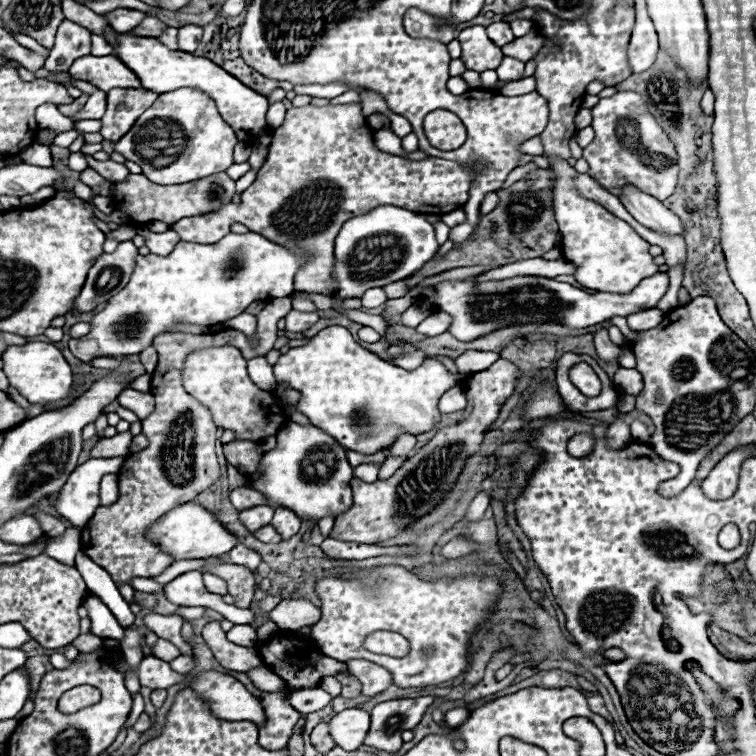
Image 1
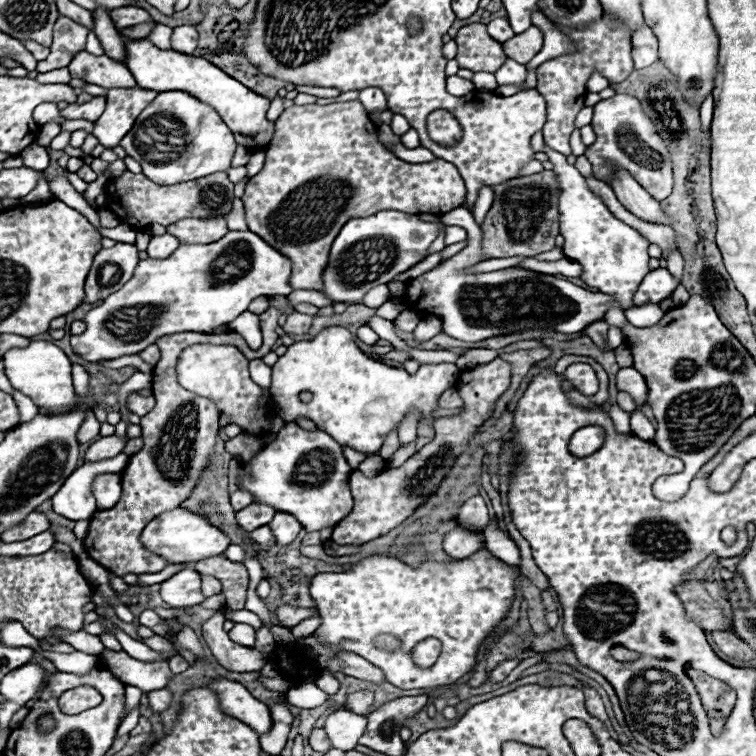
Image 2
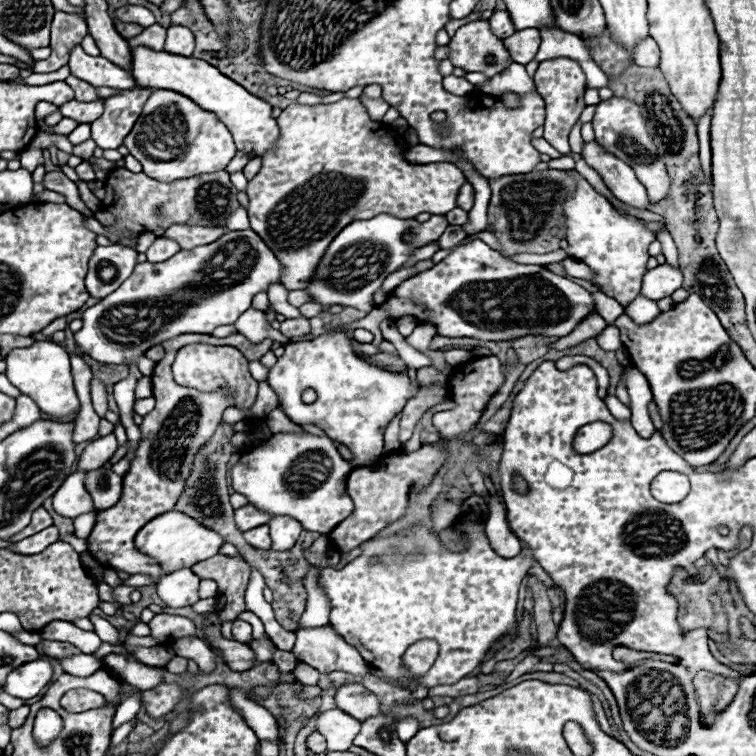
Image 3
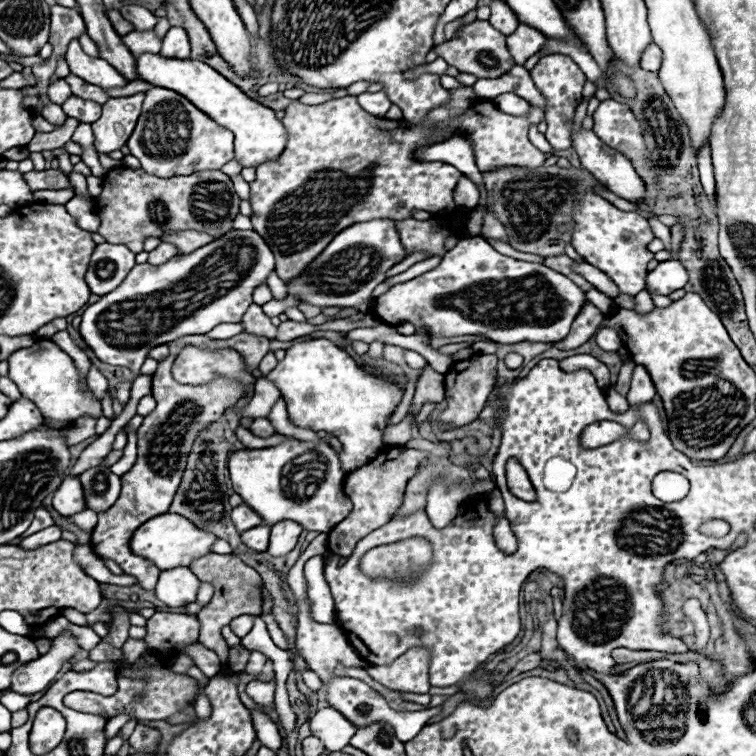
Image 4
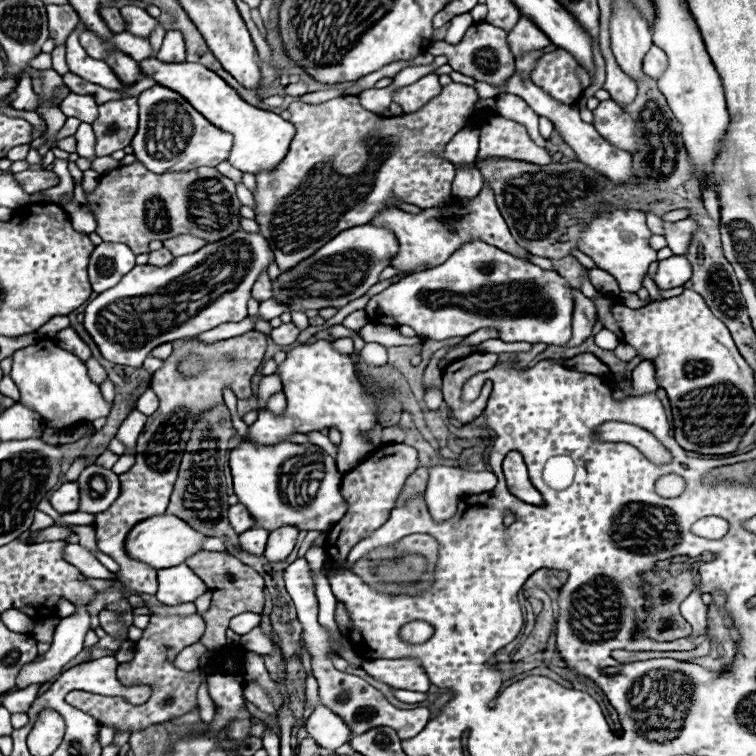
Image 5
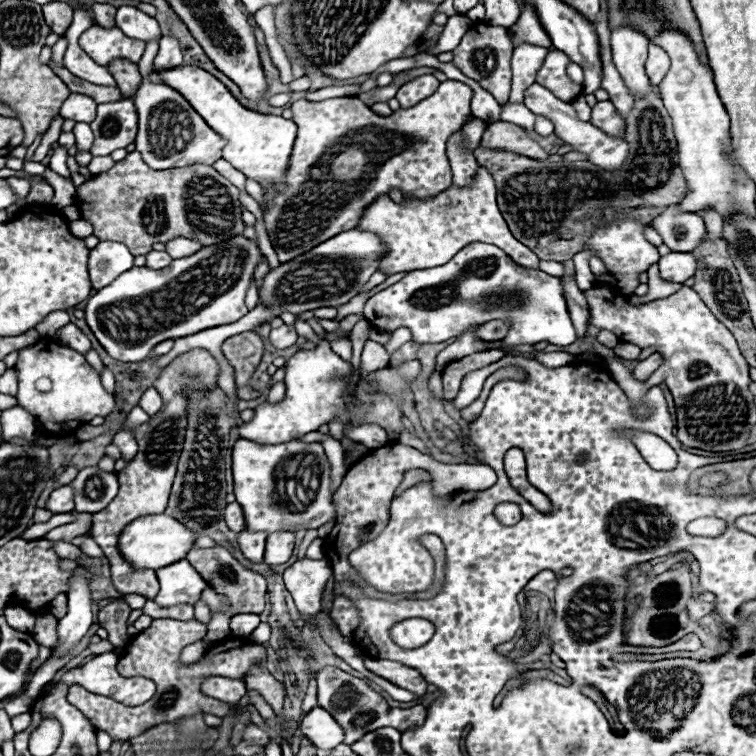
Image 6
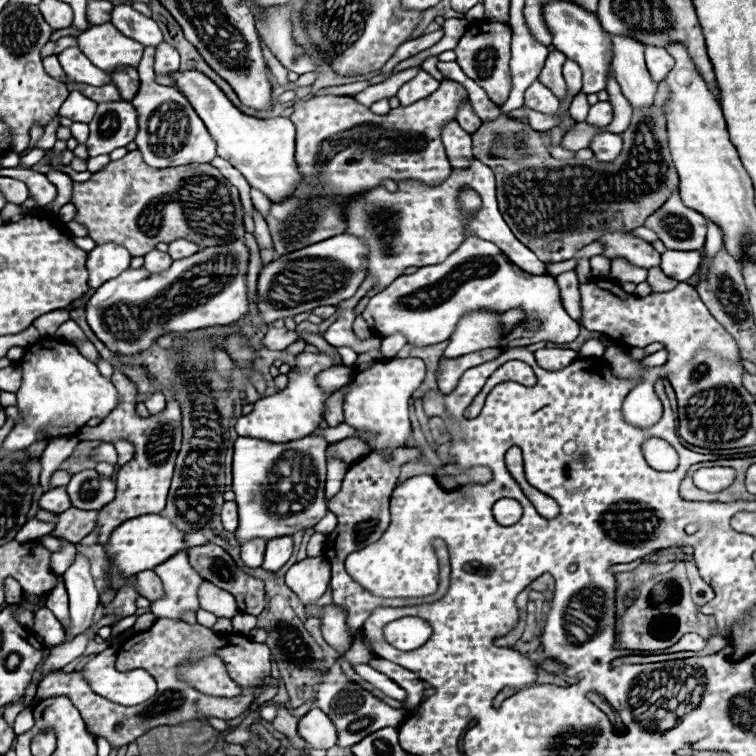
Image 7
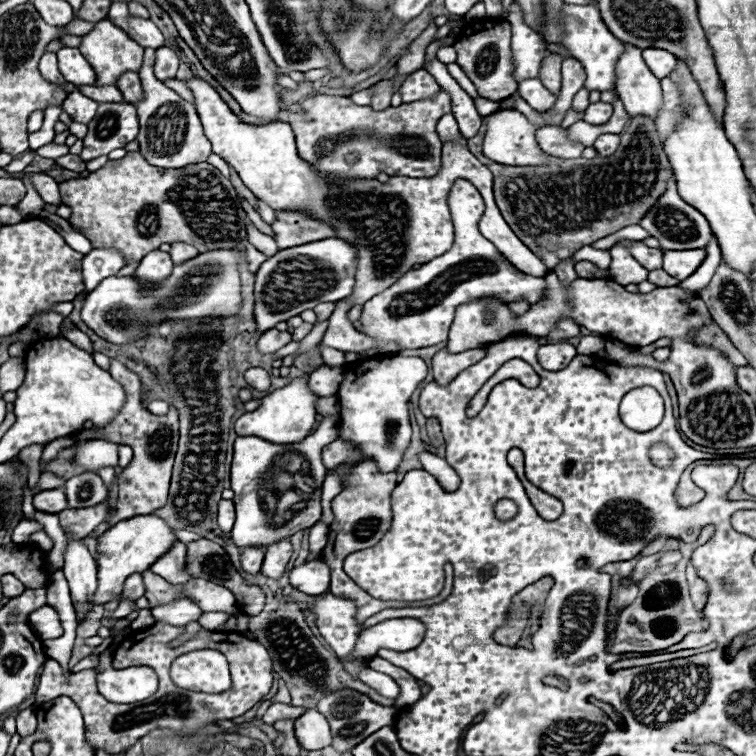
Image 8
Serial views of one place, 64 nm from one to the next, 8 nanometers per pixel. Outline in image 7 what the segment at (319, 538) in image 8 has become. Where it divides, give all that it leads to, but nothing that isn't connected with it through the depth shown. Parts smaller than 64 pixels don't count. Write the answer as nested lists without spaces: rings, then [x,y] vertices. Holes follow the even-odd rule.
[[[314,532],[310,542],[308,542],[308,556],[322,556],[322,550],[324,550],[324,540],[326,536],[320,534],[320,532]]]

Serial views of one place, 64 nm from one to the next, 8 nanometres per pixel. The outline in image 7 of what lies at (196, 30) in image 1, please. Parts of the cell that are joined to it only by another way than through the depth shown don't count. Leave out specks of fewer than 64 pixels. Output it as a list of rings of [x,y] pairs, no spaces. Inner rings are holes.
[[[162,42],[158,48],[156,48],[156,62],[154,62],[154,70],[158,76],[164,76],[164,74],[172,74],[172,72],[178,72],[178,66],[180,66],[180,56],[176,52],[174,46]]]

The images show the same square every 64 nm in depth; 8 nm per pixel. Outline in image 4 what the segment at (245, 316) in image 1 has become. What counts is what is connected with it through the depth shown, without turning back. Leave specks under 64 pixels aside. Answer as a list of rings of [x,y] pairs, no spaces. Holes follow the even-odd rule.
[[[252,303],[246,314],[242,318],[242,324],[244,324],[244,330],[248,334],[254,334],[254,336],[264,336],[264,338],[274,338],[276,336],[276,326],[270,324],[270,318],[266,316],[261,306]]]

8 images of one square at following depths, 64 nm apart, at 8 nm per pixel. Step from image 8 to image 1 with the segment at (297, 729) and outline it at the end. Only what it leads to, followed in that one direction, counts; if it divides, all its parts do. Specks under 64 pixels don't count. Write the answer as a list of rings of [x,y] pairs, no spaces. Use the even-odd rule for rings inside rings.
[[[348,708],[332,716],[328,726],[336,746],[352,752],[358,750],[364,742],[364,736],[370,728],[370,714],[360,708]]]

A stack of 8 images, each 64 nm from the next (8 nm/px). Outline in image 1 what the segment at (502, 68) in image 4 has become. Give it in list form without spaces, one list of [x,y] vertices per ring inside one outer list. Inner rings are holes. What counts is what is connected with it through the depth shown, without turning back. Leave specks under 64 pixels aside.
[[[470,26],[458,34],[458,42],[462,46],[460,60],[468,70],[484,72],[496,70],[504,58],[502,50],[486,36],[484,26]]]

